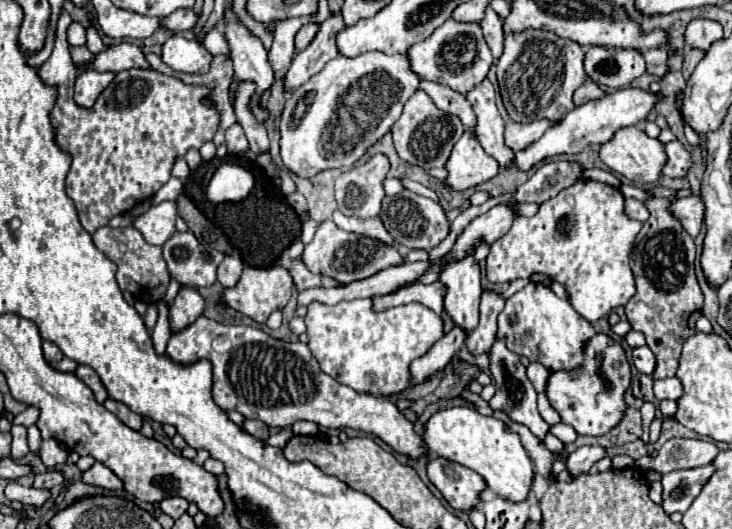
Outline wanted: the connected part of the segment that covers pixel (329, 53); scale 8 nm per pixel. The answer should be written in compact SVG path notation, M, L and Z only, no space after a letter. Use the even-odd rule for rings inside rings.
M332 13L324 23L320 23L320 31L316 33L316 37L312 39L312 43L304 49L304 51L298 51L292 59L292 65L286 73L286 87L288 89L296 89L300 87L302 83L306 83L312 75L316 75L330 59L334 59L338 55L338 47L336 47L336 35L344 29L344 21L342 21L342 13Z

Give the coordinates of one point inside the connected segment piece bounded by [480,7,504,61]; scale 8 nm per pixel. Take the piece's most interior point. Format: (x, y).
(491, 25)

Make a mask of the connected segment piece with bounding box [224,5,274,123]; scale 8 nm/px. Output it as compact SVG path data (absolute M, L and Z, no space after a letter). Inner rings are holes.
M226 5L224 9L224 37L230 45L230 59L234 63L234 75L238 81L252 81L256 85L256 91L250 99L250 111L254 113L256 121L258 123L266 123L268 119L268 109L260 105L260 97L262 93L266 93L270 87L272 87L272 81L274 81L274 71L272 71L272 65L268 63L268 51L264 49L262 41L258 37L254 37L248 27L244 27L238 19L238 15L232 11L230 5Z

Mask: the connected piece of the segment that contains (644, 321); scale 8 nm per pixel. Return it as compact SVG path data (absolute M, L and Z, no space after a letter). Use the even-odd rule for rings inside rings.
M650 197L644 201L650 211L648 221L638 233L632 251L632 273L636 279L636 295L626 303L626 317L634 331L644 333L646 345L656 355L654 379L674 377L684 341L696 333L696 321L702 317L704 295L694 273L694 241L682 229L680 221L668 211L672 199Z

